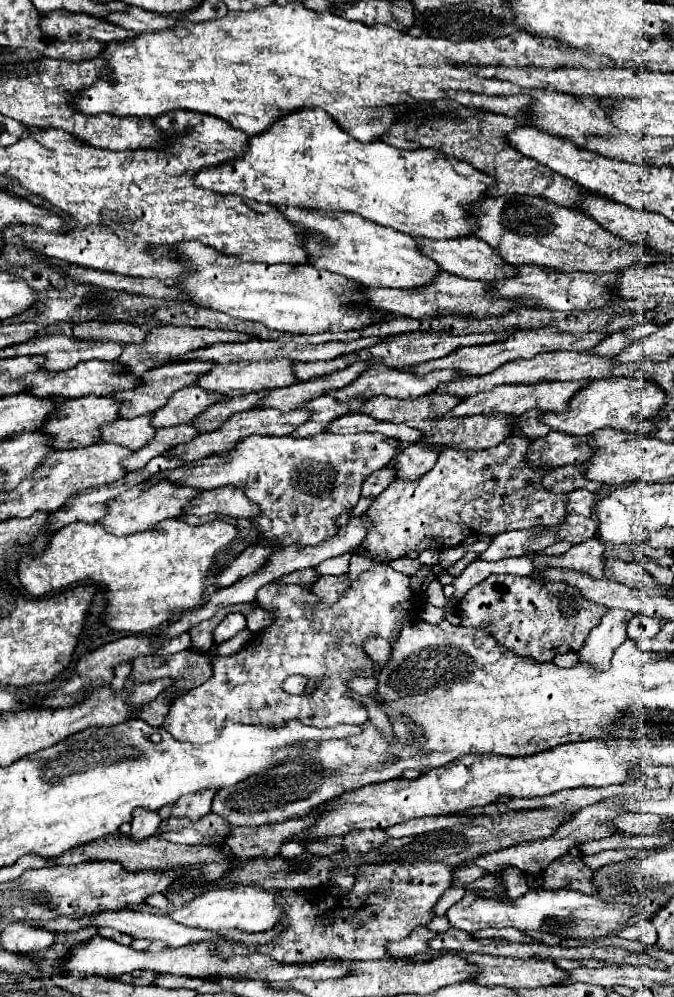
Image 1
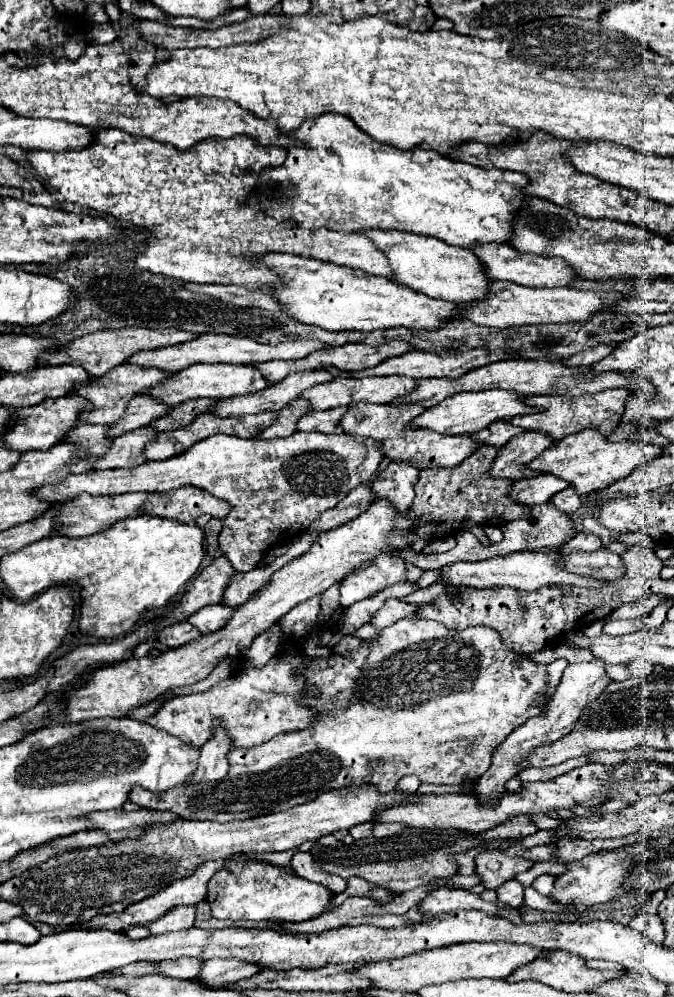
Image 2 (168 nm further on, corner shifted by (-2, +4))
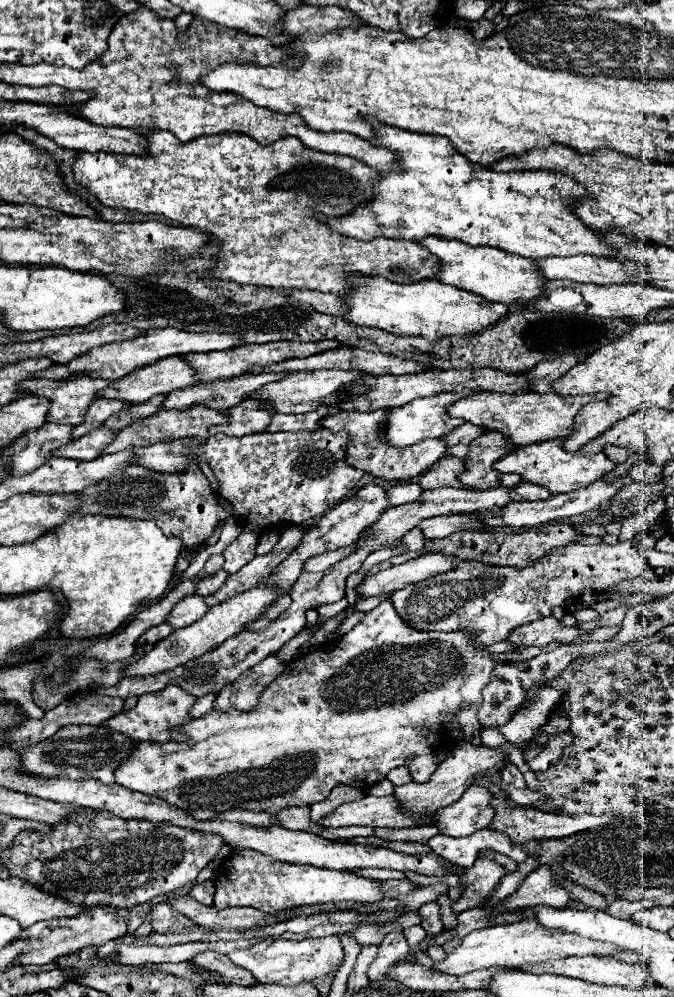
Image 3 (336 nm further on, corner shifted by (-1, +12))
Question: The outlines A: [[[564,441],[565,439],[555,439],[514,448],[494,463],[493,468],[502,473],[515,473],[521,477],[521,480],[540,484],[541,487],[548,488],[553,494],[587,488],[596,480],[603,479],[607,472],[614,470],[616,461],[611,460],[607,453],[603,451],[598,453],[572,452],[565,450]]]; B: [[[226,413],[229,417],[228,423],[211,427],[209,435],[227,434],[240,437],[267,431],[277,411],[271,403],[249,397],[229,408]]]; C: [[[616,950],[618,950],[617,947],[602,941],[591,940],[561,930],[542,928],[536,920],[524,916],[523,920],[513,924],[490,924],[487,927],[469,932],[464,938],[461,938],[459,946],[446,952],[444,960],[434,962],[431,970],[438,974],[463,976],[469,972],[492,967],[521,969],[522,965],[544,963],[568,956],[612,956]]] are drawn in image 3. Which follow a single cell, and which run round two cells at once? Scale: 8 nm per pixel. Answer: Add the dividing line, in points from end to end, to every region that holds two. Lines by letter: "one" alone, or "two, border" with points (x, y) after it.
A: one
B: one
C: one

